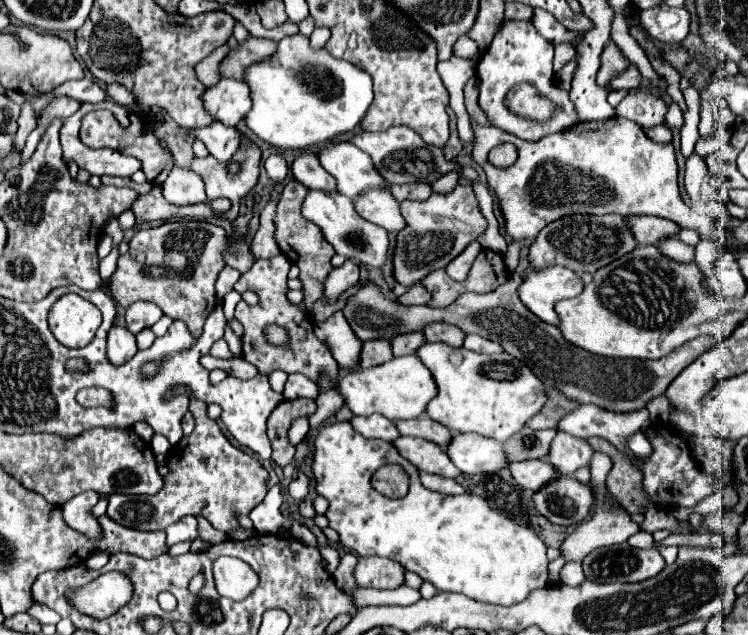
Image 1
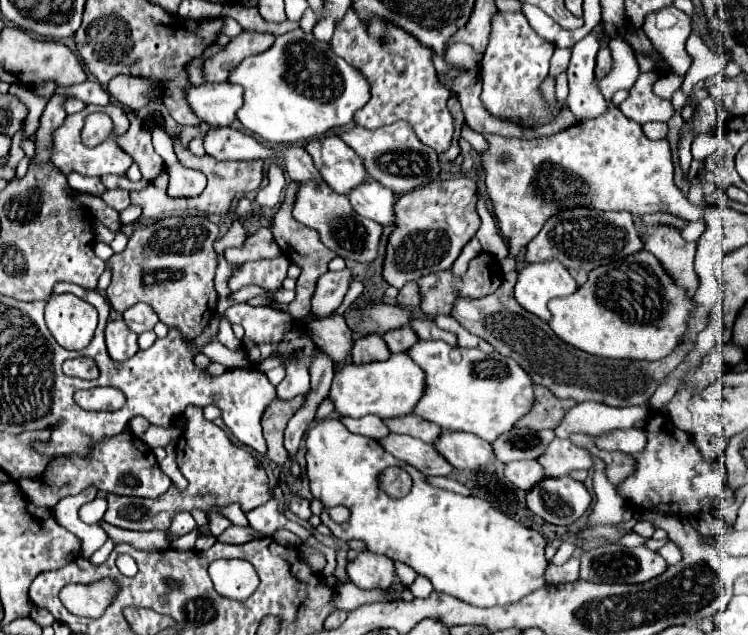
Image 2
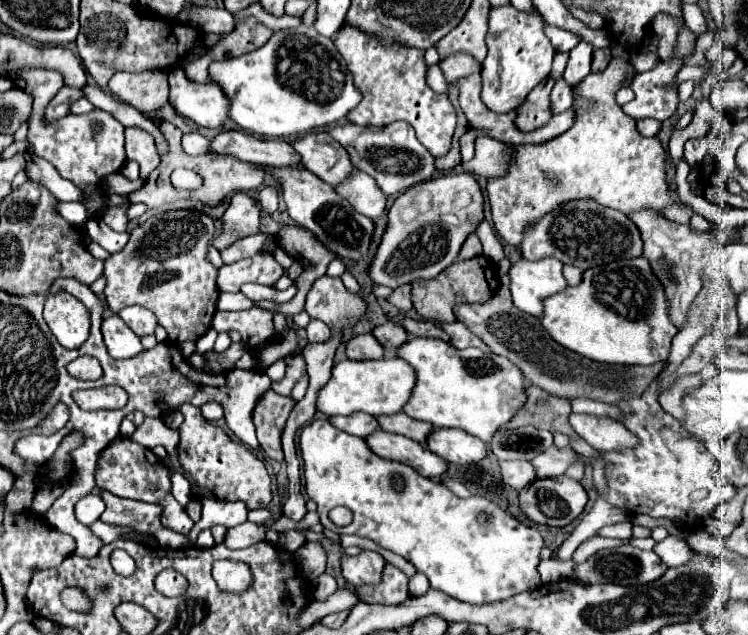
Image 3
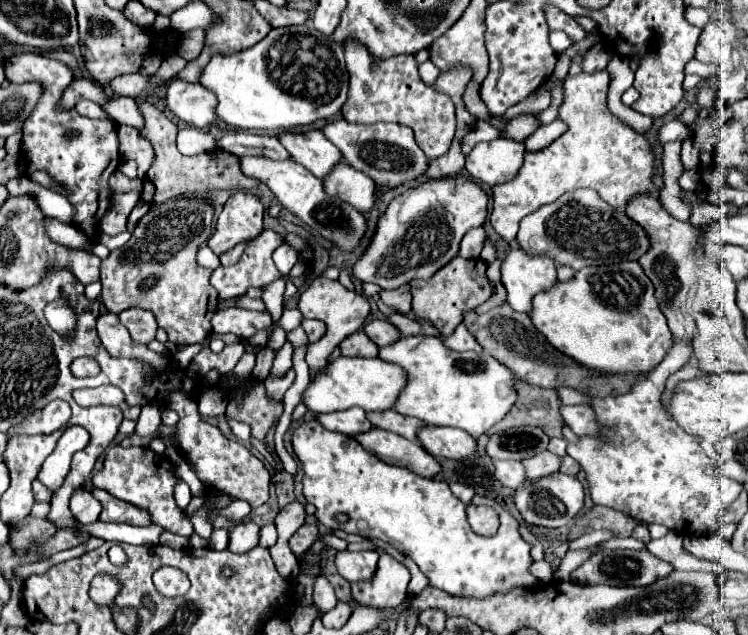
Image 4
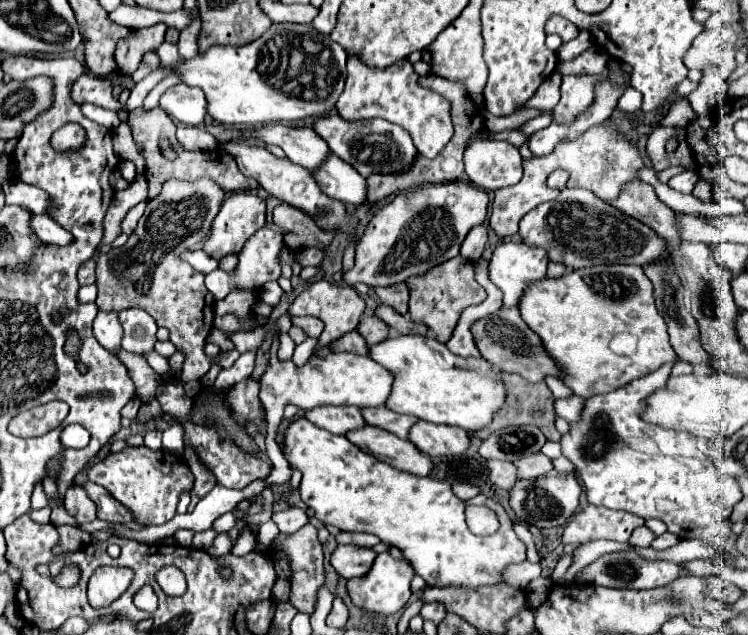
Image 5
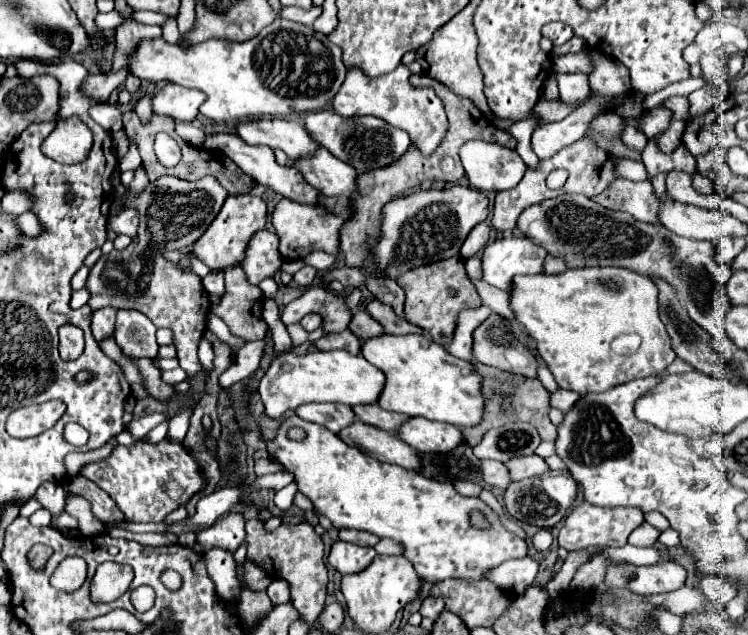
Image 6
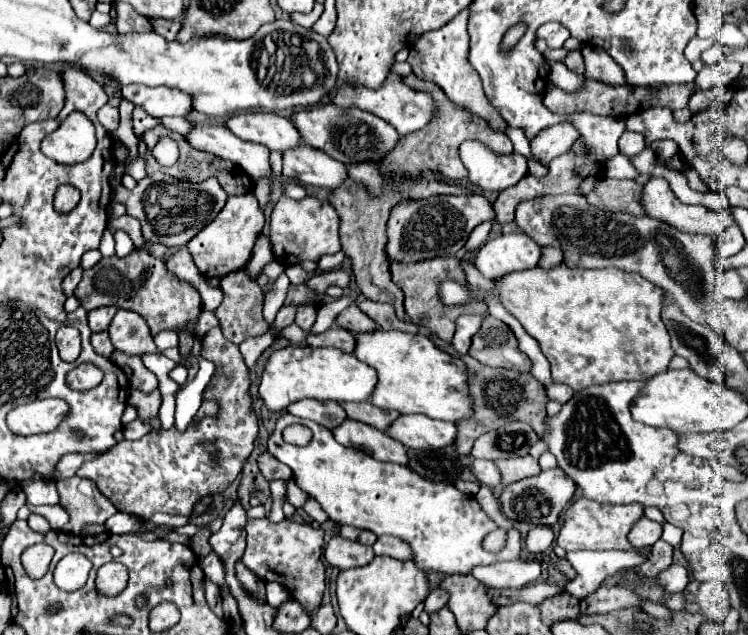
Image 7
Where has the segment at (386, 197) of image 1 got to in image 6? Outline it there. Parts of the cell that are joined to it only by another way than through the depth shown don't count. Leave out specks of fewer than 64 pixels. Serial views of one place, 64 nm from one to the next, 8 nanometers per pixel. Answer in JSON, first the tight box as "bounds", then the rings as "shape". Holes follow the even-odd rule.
{"bounds":[292,148,356,196],"shape":[[[320,148],[312,160],[298,160],[292,164],[302,172],[304,180],[326,196],[350,196],[356,192],[356,170]]]}

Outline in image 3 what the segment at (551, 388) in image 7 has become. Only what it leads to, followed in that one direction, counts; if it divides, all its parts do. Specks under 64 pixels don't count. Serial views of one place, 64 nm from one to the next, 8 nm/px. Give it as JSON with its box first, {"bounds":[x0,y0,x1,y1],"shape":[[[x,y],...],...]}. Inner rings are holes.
{"bounds":[570,412,634,450],"shape":[[[570,412],[570,426],[574,432],[584,438],[592,448],[598,450],[622,450],[634,446],[634,436],[614,420],[598,418],[592,414],[576,414]]]}

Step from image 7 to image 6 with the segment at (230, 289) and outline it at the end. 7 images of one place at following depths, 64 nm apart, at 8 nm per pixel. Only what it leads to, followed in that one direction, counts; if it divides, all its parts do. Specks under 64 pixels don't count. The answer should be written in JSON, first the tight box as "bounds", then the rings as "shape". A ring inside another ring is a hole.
{"bounds":[212,266,268,342],"shape":[[[240,266],[224,270],[224,278],[226,292],[220,304],[212,308],[212,312],[228,324],[232,336],[238,336],[246,342],[262,340],[268,332],[268,326],[262,320],[262,290],[258,286],[248,284]]]}

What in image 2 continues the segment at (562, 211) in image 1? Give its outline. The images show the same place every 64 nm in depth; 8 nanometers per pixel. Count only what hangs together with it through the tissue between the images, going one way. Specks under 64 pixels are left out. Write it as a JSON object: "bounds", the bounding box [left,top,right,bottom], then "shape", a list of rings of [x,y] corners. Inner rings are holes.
{"bounds":[482,38,702,257],"shape":[[[612,38],[610,44],[614,44],[612,72],[608,72],[608,76],[596,78],[596,88],[600,88],[600,94],[604,96],[604,100],[608,100],[608,112],[604,116],[584,120],[580,124],[574,124],[570,130],[564,130],[560,134],[546,136],[546,138],[523,140],[490,134],[486,136],[490,142],[490,148],[486,156],[482,158],[482,168],[486,170],[486,188],[494,206],[498,228],[502,236],[508,240],[509,257],[516,257],[518,250],[524,248],[540,232],[542,224],[562,208],[588,206],[588,208],[598,208],[598,210],[626,210],[632,216],[666,210],[688,222],[702,218],[702,212],[694,204],[690,204],[686,196],[682,196],[682,192],[674,186],[674,180],[672,180],[674,166],[672,166],[672,154],[670,154],[668,142],[648,140],[642,134],[640,124],[626,118],[620,112],[620,108],[612,104],[612,94],[620,88],[632,88],[640,72],[638,72],[638,64],[634,58],[634,50],[626,40]]]}

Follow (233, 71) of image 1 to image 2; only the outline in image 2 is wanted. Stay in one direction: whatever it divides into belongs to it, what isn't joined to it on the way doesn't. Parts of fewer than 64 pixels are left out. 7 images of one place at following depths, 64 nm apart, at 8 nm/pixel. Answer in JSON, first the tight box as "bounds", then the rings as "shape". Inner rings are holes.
{"bounds":[202,30,276,82],"shape":[[[242,30],[238,36],[234,36],[218,54],[204,60],[202,72],[206,82],[224,82],[230,70],[240,64],[246,56],[254,56],[258,52],[264,52],[268,44],[272,44],[276,38],[270,32],[252,32]]]}

